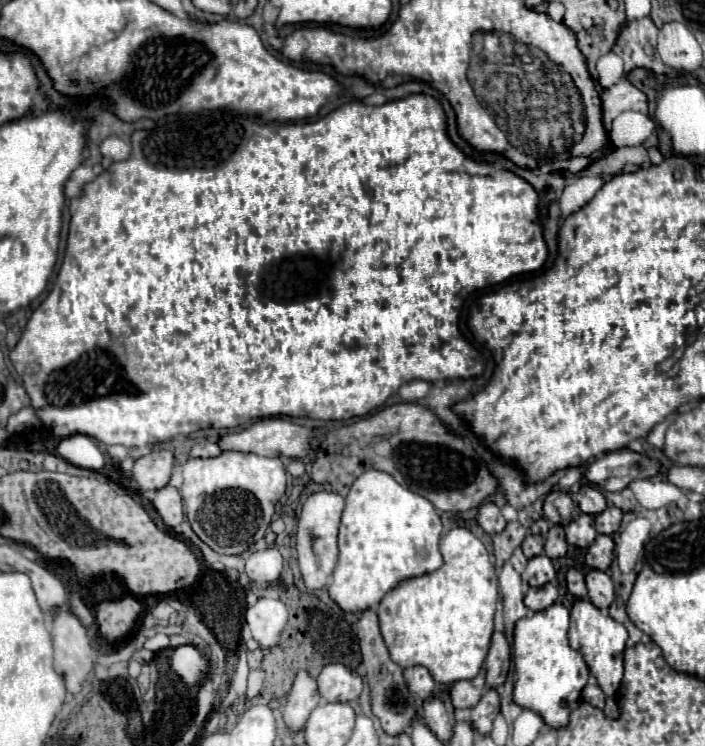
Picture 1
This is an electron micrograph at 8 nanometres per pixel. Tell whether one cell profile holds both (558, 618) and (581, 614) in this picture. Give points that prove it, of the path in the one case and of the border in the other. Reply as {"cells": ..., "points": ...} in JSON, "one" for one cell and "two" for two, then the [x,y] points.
{"cells":"two","points":[[570,613],[569,631],[567,634],[570,647],[582,654],[591,675]]}

